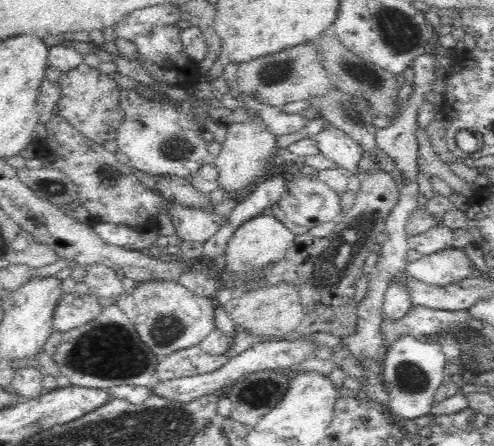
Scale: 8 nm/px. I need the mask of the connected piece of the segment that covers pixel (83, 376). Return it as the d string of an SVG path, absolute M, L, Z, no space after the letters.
M115 303L104 307L102 314L78 328L61 333L61 341L51 358L51 363L59 366L62 375L70 384L86 388L110 388L110 386L154 387L159 380L156 365L163 359L154 354L142 342L135 324Z

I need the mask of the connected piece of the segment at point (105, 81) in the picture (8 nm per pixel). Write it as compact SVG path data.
M82 62L75 70L62 73L58 84L61 88L60 100L56 104L58 116L68 120L86 139L99 147L106 140L115 140L123 119L119 105L121 89L109 74L102 74L98 68L90 68Z

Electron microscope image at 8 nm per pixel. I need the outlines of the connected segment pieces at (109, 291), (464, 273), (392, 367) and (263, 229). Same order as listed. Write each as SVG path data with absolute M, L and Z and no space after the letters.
M104 264L86 266L83 282L88 285L89 294L97 298L114 299L122 292L122 276Z
M449 248L407 264L408 274L434 286L444 286L470 277L475 265L461 248Z
M400 335L383 357L383 380L389 386L389 406L396 415L414 421L430 414L435 402L437 388L444 380L445 353L435 342L422 343L412 335Z
M264 213L244 222L230 237L221 262L230 275L253 273L262 267L269 267L285 256L293 243L295 235L286 227L283 221L274 215Z

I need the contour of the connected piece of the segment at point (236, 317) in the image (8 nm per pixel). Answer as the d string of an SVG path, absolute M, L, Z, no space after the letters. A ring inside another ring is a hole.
M280 282L274 286L260 286L244 293L241 297L233 297L222 306L235 326L241 326L248 334L256 336L258 341L264 336L291 334L297 330L303 319L298 289L287 282Z

